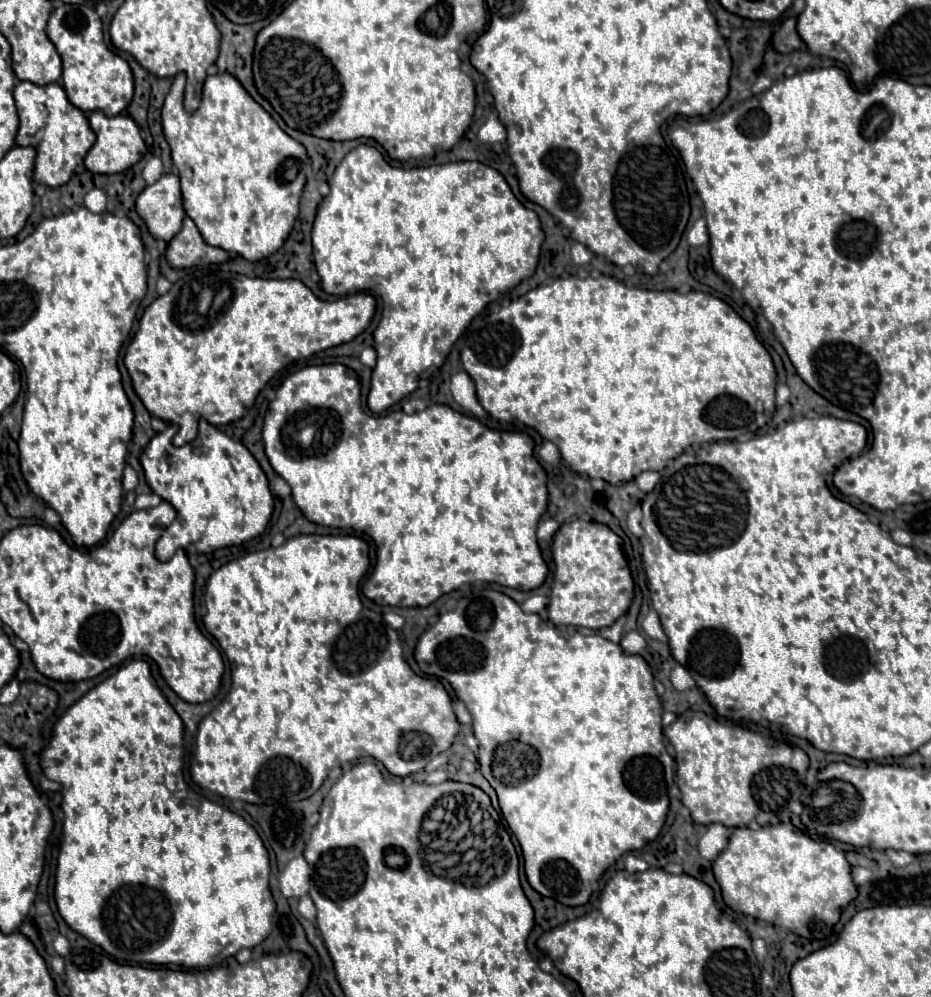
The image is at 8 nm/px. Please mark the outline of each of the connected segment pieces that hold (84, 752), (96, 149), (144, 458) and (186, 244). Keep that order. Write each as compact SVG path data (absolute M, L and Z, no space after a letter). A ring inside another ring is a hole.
M131 660L129 664L121 666L113 676L109 676L107 680L103 680L101 684L97 684L93 690L89 690L81 700L77 700L69 710L67 714L63 714L55 728L53 728L53 736L51 736L51 742L49 746L43 750L43 770L45 770L45 776L47 778L53 778L57 782L61 782L63 786L63 802L61 802L61 808L65 812L65 822L63 822L63 844L61 844L61 854L59 854L59 860L57 860L57 882L55 882L55 902L57 902L57 908L61 912L61 916L65 918L65 922L79 934L83 934L85 938L89 938L91 942L95 942L97 946L101 946L113 960L117 962L123 962L123 964L175 964L179 968L185 968L185 970L201 970L201 968L215 968L219 966L223 960L227 960L229 956L235 956L241 948L253 948L257 944L261 944L269 934L271 934L271 924L273 924L273 914L275 914L275 900L273 900L273 894L271 894L271 888L269 888L269 874L271 874L271 864L269 864L269 852L261 840L261 836L257 834L257 830L247 824L239 814L203 798L201 794L197 794L195 790L189 790L189 784L187 784L187 790L185 790L185 776L183 776L183 720L179 718L179 714L173 710L173 706L167 702L167 698L163 696L163 692L159 690L155 678L151 676L151 666L145 662L145 660Z
M95 110L89 116L89 124L93 128L93 132L97 134L97 142L93 144L93 148L89 150L89 154L85 156L85 166L91 172L97 174L115 174L115 172L123 172L127 168L131 168L133 164L137 164L145 152L147 146L139 134L139 126L135 124L135 120L129 114L119 114L119 116L105 116L103 112Z
M205 418L199 422L199 434L193 442L185 446L175 446L173 444L175 428L169 426L163 432L155 434L153 440L147 444L145 452L141 454L141 464L145 470L147 484L155 494L159 494L163 500L171 502L177 510L177 518L173 524L163 532L163 536L157 542L157 558L159 560L169 560L177 548L183 548L185 552L211 552L233 544L247 542L255 536L259 536L267 522L271 520L273 514L273 496L269 490L269 482L265 472L261 470L259 462L255 456L237 440L229 438L225 432L209 424Z
M187 216L183 220L181 232L167 244L167 260L173 268L191 268L199 264L221 264L229 260L223 248L209 246L195 222Z

